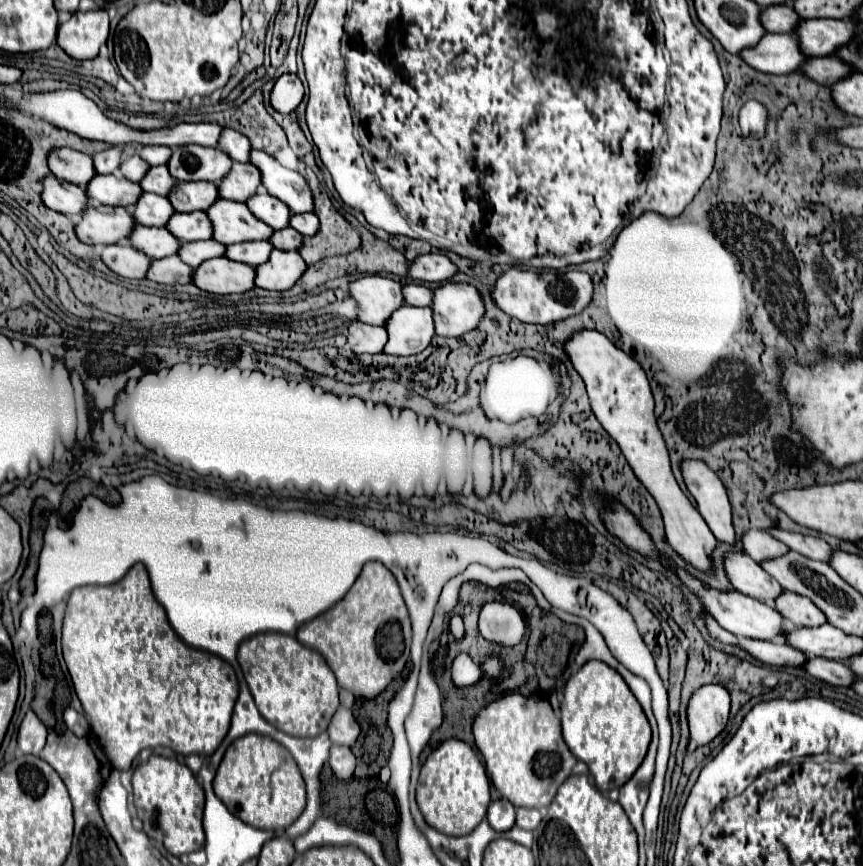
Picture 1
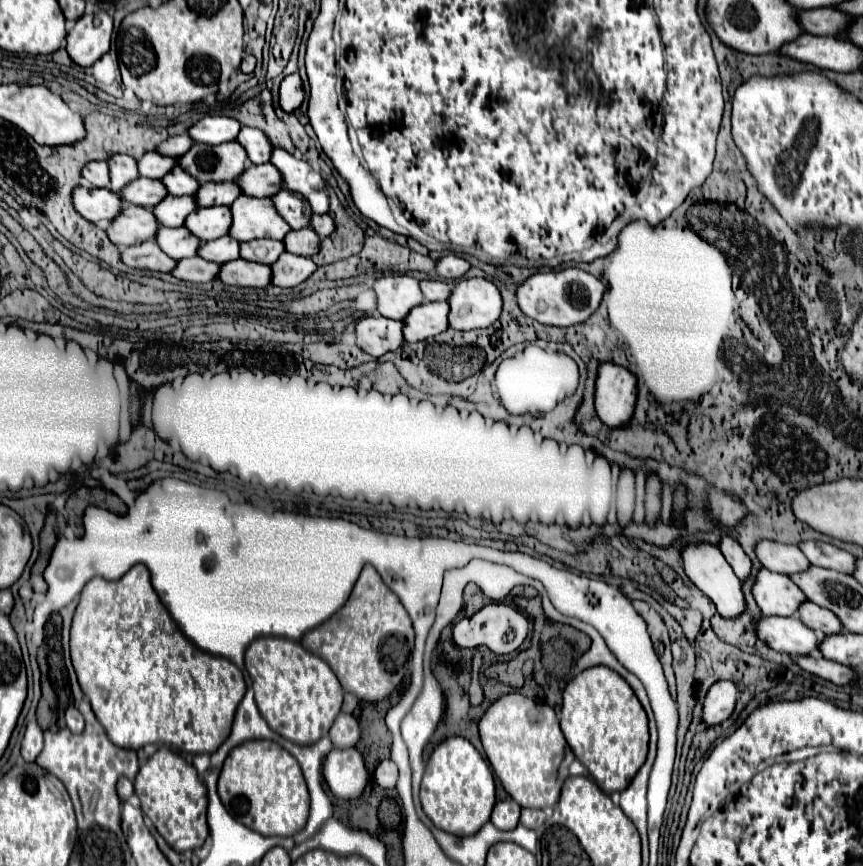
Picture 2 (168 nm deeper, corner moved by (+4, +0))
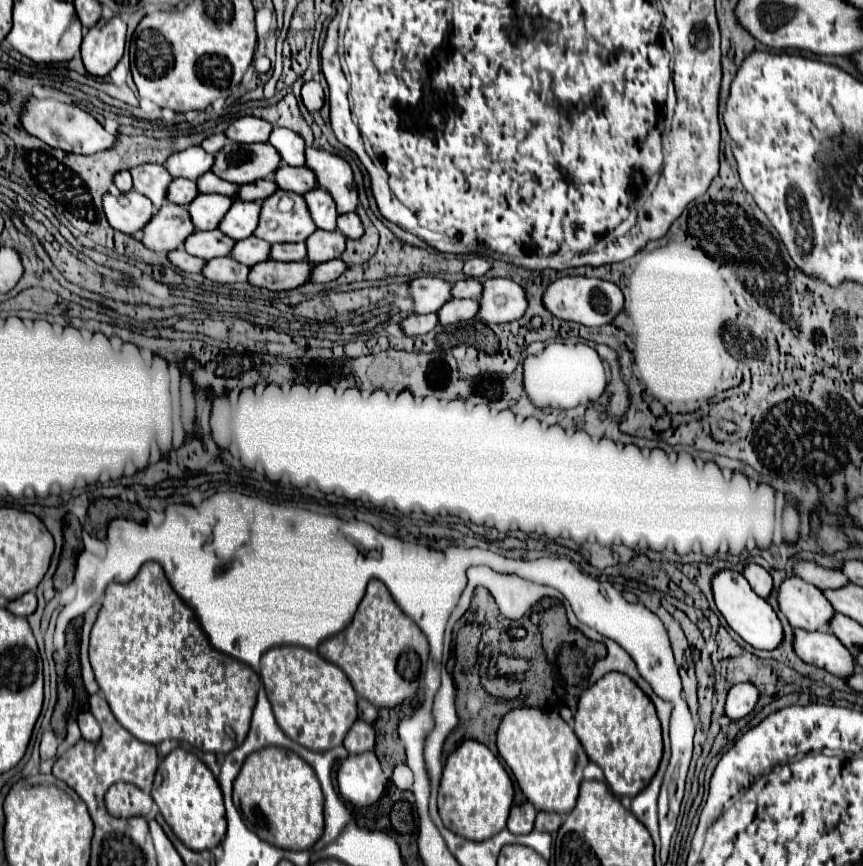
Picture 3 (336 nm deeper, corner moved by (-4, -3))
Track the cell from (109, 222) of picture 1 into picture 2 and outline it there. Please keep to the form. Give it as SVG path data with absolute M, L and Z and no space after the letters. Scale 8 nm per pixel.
M127 203L123 207L123 213L107 229L107 235L111 237L111 241L115 241L115 245L123 249L123 247L139 245L147 239L155 239L157 227L159 223L153 215L153 209Z

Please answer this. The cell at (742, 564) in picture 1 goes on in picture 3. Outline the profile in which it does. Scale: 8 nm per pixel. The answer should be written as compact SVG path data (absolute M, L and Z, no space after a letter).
M797 576L781 582L777 604L793 628L823 630L835 614L833 606L823 598L823 592Z

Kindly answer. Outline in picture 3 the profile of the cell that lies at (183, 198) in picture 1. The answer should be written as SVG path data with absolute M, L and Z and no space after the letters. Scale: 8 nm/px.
M257 180L251 184L243 184L239 186L239 192L233 196L233 200L265 200L267 196L271 196L277 190L273 180Z

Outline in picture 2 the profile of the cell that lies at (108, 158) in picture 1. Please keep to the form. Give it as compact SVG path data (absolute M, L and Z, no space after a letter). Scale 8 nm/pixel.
M117 155L117 157L111 157L107 163L109 163L109 171L111 171L111 189L113 191L119 193L131 181L139 179L137 159L133 159L129 155Z

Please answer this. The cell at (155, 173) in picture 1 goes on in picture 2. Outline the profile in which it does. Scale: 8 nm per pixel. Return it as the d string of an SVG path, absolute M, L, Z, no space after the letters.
M175 167L171 173L167 173L167 177L163 177L163 183L171 195L193 195L199 189L199 181L181 167Z

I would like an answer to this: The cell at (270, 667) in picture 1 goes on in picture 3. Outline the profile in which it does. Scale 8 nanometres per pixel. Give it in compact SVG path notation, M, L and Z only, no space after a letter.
M275 646L267 650L261 658L261 680L265 684L267 698L271 702L275 720L279 728L295 742L309 750L329 750L343 742L347 730L357 720L357 694L343 674L343 670L327 660L323 660L315 650L301 648L301 646Z

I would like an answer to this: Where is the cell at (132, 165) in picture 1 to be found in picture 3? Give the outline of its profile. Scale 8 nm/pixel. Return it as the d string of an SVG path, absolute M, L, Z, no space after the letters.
M201 146L175 152L165 162L167 172L171 172L173 178L187 178L187 180L197 180L201 174L209 172L211 164L213 164L213 156L207 154Z

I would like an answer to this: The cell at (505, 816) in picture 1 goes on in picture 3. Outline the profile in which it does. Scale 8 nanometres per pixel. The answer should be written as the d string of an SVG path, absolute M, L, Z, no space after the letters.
M523 802L511 808L507 830L511 830L513 834L527 834L533 830L533 822L535 822L535 808L531 802Z

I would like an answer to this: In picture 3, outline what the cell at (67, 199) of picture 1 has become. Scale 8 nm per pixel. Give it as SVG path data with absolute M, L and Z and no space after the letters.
M131 190L121 194L105 194L103 196L103 212L109 224L125 234L133 234L141 230L153 214L153 204L147 196Z

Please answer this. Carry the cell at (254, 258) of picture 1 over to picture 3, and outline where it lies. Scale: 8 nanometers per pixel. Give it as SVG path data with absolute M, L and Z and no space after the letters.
M271 244L269 258L281 260L281 262L301 262L307 256L305 244Z

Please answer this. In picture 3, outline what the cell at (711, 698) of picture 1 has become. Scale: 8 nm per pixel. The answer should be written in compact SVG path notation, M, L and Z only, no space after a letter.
M735 684L735 688L731 688L731 692L727 694L725 716L729 720L739 720L747 716L755 708L757 698L759 698L759 692L753 684Z

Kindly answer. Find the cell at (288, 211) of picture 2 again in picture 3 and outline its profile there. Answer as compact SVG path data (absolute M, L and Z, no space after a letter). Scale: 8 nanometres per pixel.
M315 186L311 192L303 194L305 204L311 212L311 218L315 220L315 226L321 230L335 230L335 220L337 220L337 210L333 198L327 194L327 190Z

